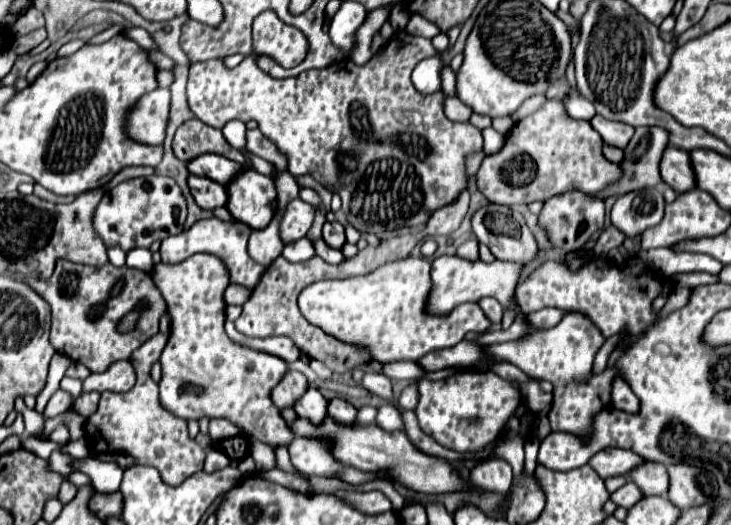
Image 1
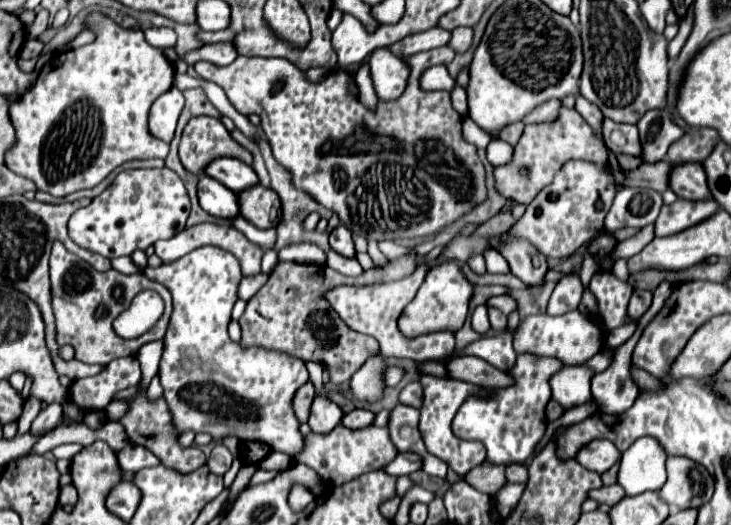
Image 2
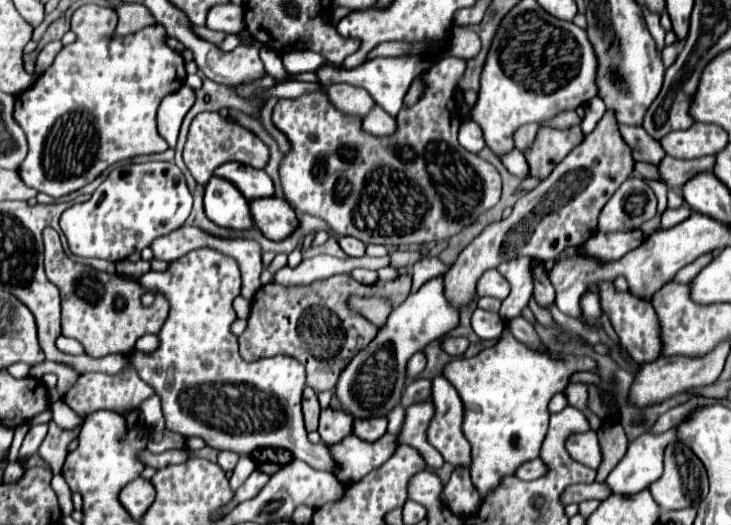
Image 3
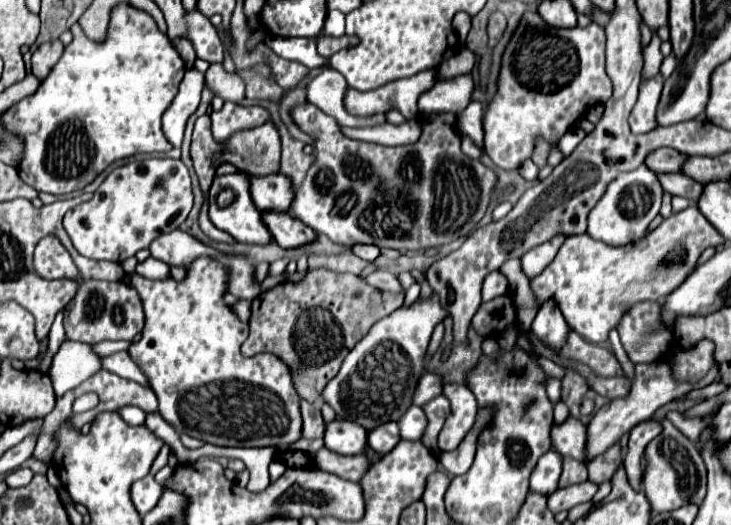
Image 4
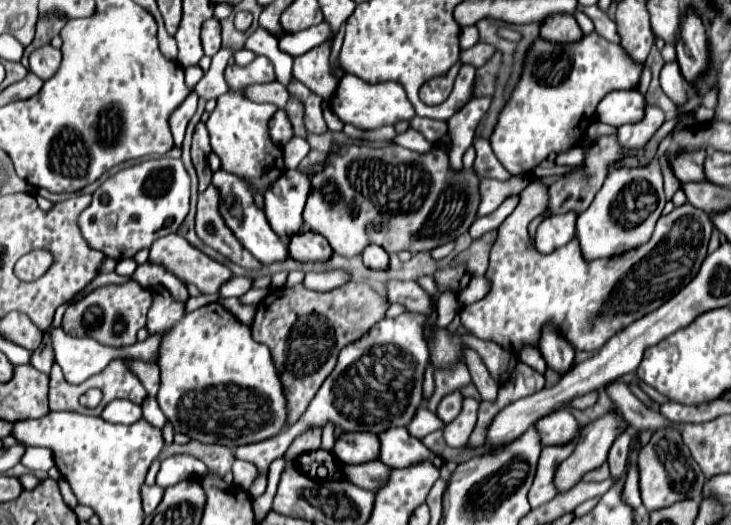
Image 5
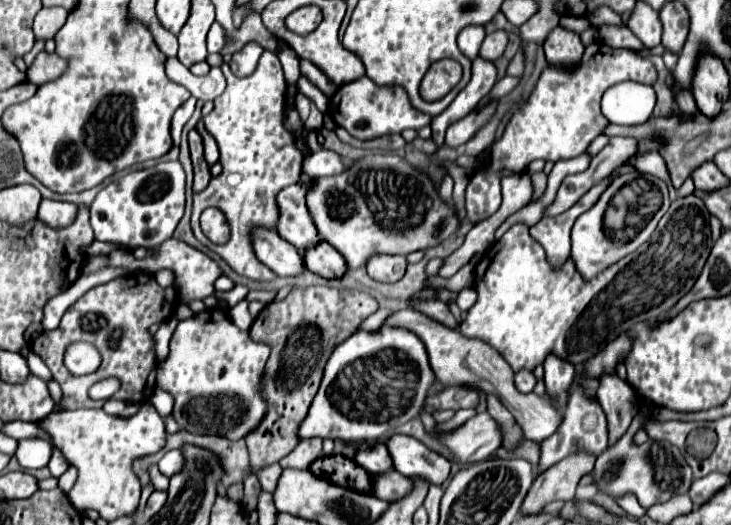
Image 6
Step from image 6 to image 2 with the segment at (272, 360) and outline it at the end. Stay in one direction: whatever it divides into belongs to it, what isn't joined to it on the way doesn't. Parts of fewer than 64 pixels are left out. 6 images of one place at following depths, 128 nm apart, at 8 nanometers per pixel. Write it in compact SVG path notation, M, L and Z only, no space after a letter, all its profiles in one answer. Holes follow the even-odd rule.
M412 252L406 258L394 260L386 264L384 268L374 268L370 272L364 272L360 278L348 278L338 272L334 272L328 266L306 266L296 262L280 262L268 282L248 300L246 312L240 318L242 326L242 340L240 344L244 348L256 346L256 348L268 348L278 350L290 356L296 356L300 360L312 360L328 370L328 376L334 384L342 384L350 380L350 376L366 362L366 358L374 352L378 352L376 340L372 336L356 334L352 328L336 316L332 306L326 302L326 292L350 284L350 286L364 286L374 282L392 282L402 280L410 276L416 270L416 254Z

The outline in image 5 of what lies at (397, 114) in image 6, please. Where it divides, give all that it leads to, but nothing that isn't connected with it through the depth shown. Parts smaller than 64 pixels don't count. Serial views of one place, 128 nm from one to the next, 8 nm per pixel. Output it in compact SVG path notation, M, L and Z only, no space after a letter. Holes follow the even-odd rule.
M344 74L340 78L338 88L330 98L330 108L344 124L352 124L358 130L376 130L382 126L394 126L396 122L412 120L416 116L410 100L406 98L404 88L398 82L368 84L358 76L350 76L350 74Z

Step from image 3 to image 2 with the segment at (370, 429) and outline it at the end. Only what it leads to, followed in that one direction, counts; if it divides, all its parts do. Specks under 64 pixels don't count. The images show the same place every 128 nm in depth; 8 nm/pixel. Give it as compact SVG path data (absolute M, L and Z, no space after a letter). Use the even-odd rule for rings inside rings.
M356 408L356 410L352 410L350 414L344 414L342 426L352 428L352 430L360 430L360 428L372 426L372 424L374 424L374 418L376 418L374 412L366 410L366 408Z

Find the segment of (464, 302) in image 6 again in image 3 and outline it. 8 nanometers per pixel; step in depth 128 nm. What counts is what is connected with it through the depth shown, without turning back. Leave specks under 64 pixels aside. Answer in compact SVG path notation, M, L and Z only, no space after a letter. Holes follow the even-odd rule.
M486 270L478 282L478 296L492 296L504 300L510 294L510 284L496 270Z

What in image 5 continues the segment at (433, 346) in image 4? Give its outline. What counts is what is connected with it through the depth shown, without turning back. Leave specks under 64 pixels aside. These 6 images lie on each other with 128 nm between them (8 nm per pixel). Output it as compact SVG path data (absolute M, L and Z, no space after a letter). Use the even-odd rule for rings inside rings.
M442 292L438 296L436 310L438 310L436 324L440 328L446 328L452 322L452 318L460 312L460 304L458 304L458 298L456 298L456 292Z

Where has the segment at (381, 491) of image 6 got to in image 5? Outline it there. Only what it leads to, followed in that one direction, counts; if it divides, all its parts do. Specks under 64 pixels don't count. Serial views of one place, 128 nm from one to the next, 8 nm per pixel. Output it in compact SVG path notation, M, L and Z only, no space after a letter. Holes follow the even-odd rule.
M372 460L366 464L352 464L352 466L342 464L342 468L344 468L344 476L348 476L346 478L348 482L372 492L384 486L390 476L390 468L386 464L380 464L380 460Z

